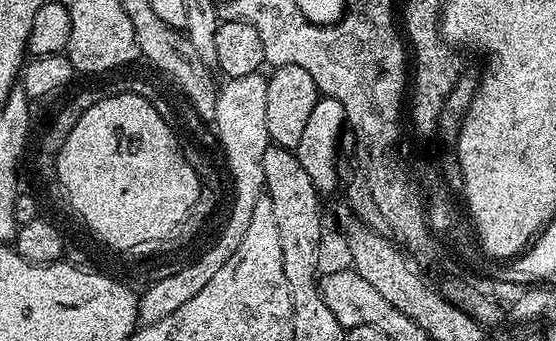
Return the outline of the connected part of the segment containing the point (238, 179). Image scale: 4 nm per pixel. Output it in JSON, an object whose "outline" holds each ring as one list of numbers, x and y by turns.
{"outline":[[255,72,242,78,225,79,216,93,218,106,214,110,214,135,218,148,224,151,232,184,236,187,236,201,228,216,228,228,232,232,232,238,230,236,228,242,231,247,241,245,242,238,246,238,246,230,250,230,250,222,254,218,254,206,258,206,266,192,262,157,270,147,266,126,267,85,268,76]]}

